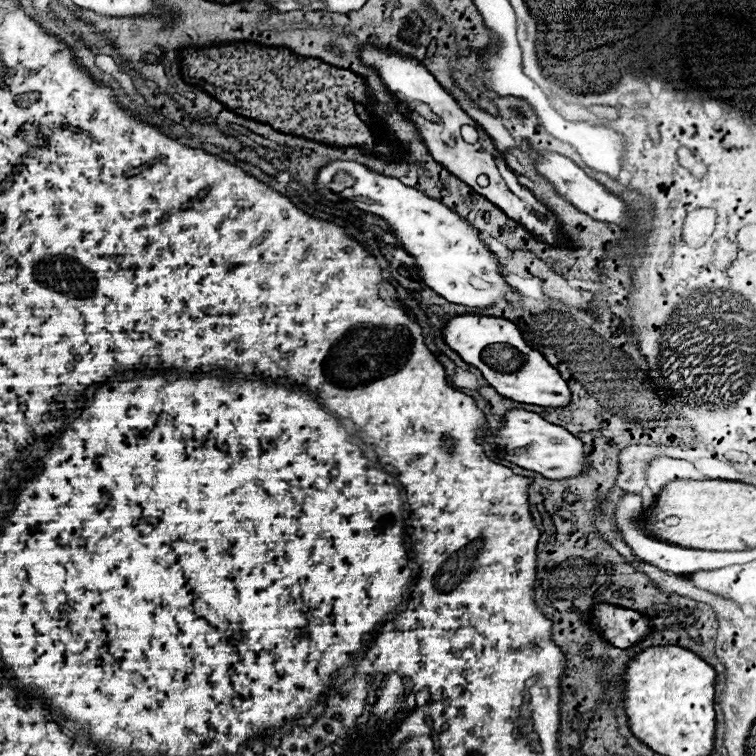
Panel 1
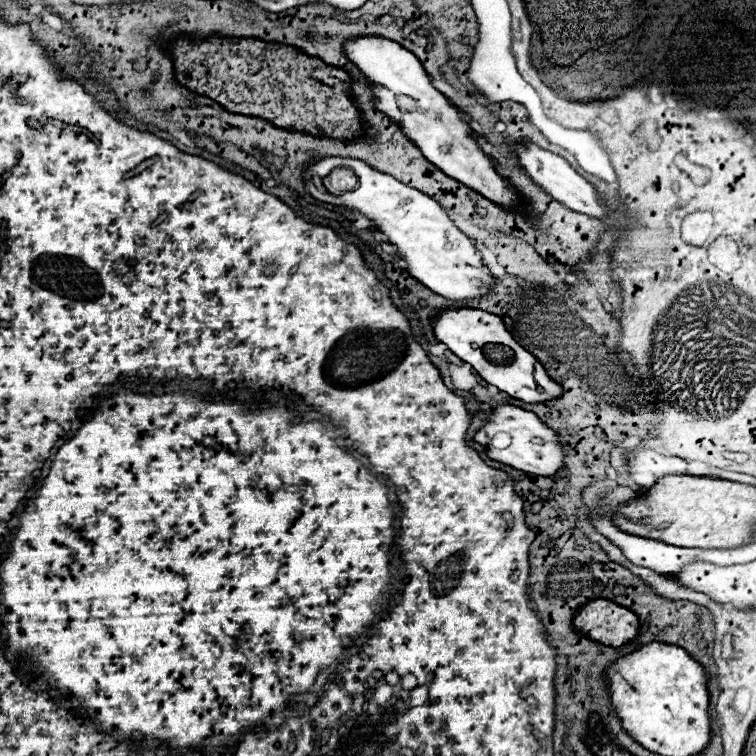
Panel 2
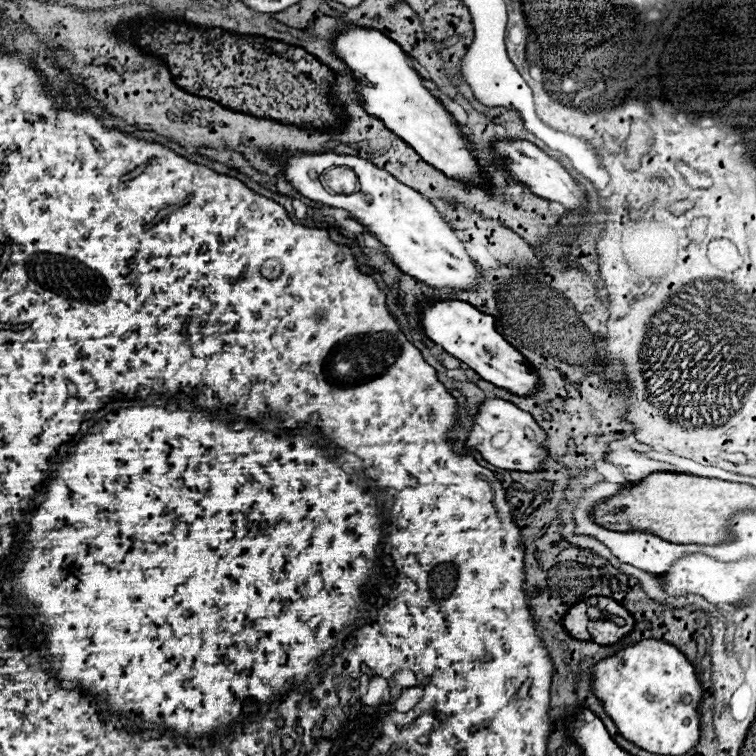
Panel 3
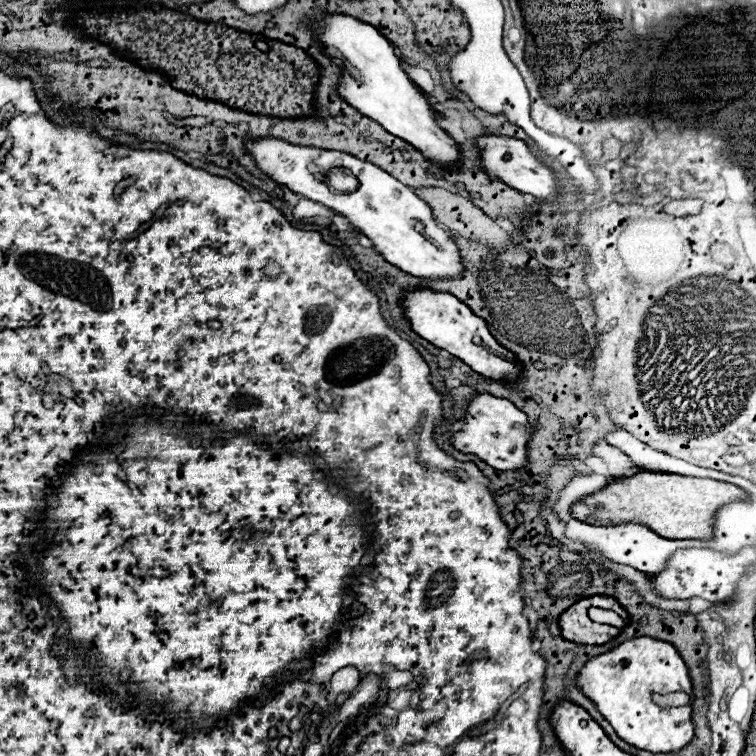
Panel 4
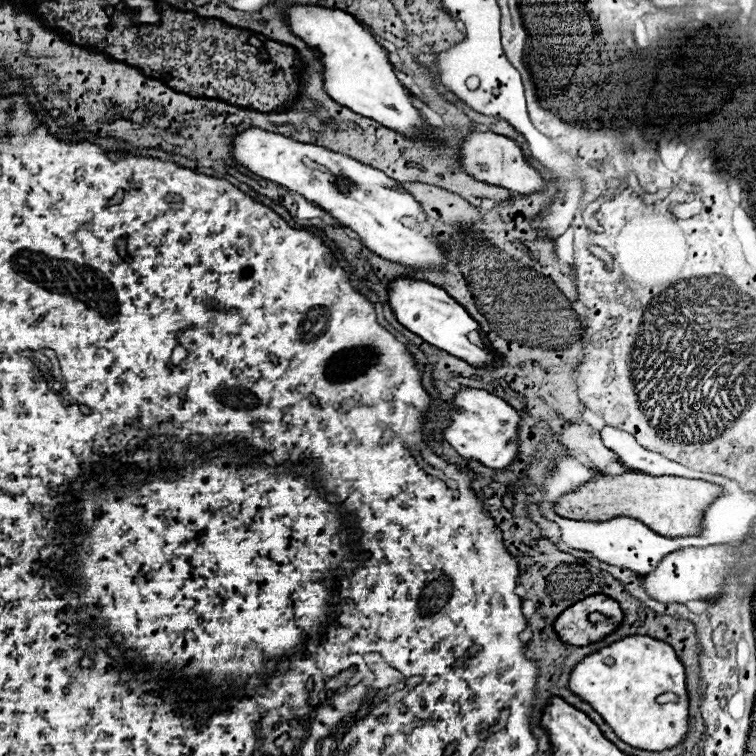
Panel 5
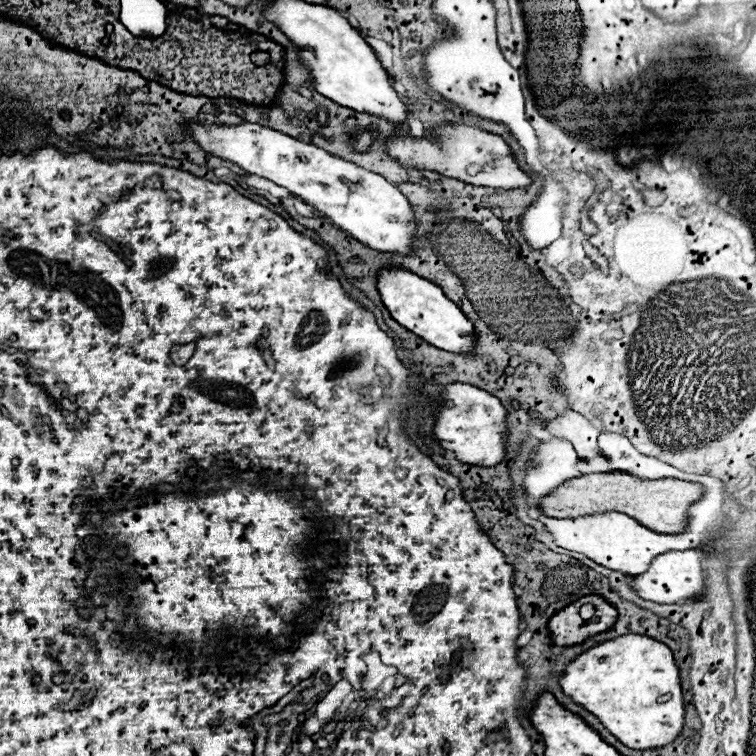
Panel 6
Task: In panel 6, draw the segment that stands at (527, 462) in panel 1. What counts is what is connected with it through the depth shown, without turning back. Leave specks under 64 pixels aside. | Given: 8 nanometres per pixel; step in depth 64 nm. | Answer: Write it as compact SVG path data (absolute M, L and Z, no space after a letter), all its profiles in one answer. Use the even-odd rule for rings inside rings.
M454 382L444 388L444 404L448 408L440 410L438 424L434 428L434 436L440 440L440 444L446 450L454 450L456 458L464 464L498 466L506 456L508 436L508 410L502 406L502 402L476 386Z

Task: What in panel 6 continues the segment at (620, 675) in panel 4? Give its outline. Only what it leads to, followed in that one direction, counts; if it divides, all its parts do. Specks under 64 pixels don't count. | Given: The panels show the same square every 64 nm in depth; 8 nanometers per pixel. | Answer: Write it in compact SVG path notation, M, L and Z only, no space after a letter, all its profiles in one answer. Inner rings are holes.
M626 634L582 652L566 666L560 686L574 702L598 716L600 722L628 748L662 748L672 744L684 728L680 670L672 650L650 636ZM662 694L672 694L672 698L668 702L658 702Z

